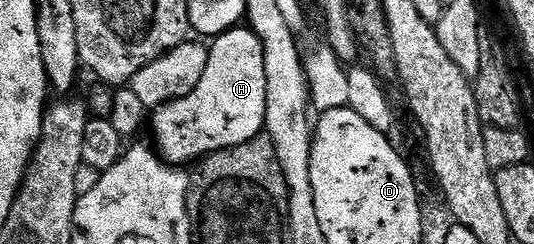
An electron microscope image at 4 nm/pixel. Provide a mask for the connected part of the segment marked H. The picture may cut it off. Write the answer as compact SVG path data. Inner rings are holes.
M249 26L233 27L221 36L213 37L208 48L208 62L204 66L204 74L192 94L153 109L152 116L154 140L158 143L157 155L171 166L187 166L186 164L190 163L193 165L203 156L210 156L232 146L240 146L263 135L266 126L266 75L262 39Z

